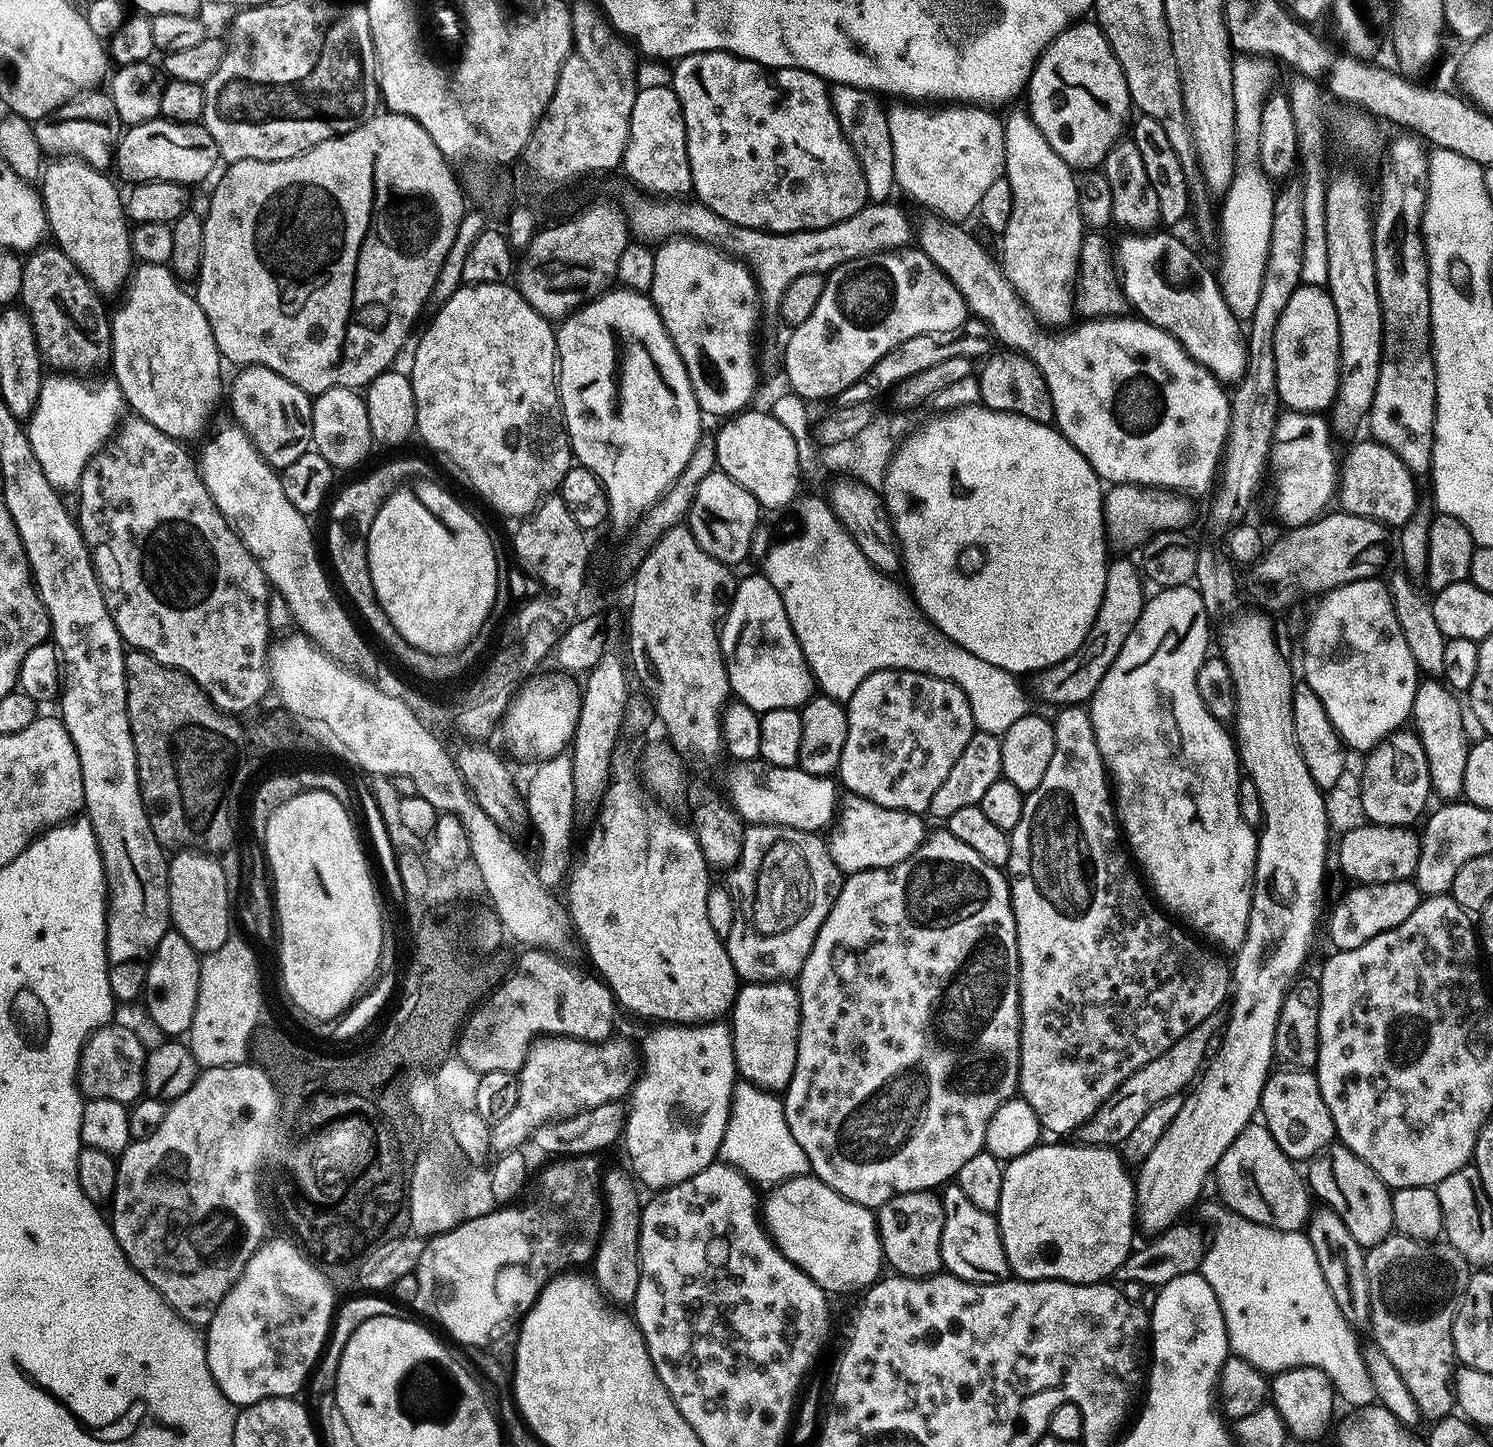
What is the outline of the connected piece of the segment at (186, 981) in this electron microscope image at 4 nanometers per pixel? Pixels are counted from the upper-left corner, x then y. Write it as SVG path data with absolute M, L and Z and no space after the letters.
M169 930L154 950L148 964L142 1000L148 1003L149 1018L165 1032L165 1037L183 1037L192 1027L200 985L200 962L201 957L190 946L190 942L186 942L186 938L182 938L182 934L175 930Z

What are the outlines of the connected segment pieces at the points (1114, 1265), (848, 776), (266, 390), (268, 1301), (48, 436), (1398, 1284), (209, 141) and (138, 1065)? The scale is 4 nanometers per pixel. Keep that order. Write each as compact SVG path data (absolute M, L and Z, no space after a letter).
M1047 1144L1003 1165L1002 1198L998 1209L1000 1237L1011 1275L1017 1280L1065 1280L1098 1284L1115 1277L1133 1251L1132 1227L1138 1224L1136 1186L1117 1149L1099 1144Z
M887 668L870 674L870 678L866 678L858 690L854 690L854 694L846 701L846 707L848 729L838 769L839 783L843 787L845 784L851 795L874 801L884 808L925 813L930 799L942 786L958 755L966 750L966 742L970 742L972 737L974 725L966 694L954 682L937 676Z
M260 364L241 367L237 372L240 373L232 380L232 410L237 418L235 421L248 433L256 449L273 468L279 470L290 466L290 462L302 458L302 454L312 448L312 400L308 393L294 386L294 382L282 378L282 374L274 374L274 370Z
M266 1240L261 1244L218 1306L214 1318L206 1325L210 1374L233 1406L253 1404L275 1396L295 1397L303 1384L305 1387L332 1327L334 1318L328 1314L328 1308L336 1311L338 1304L332 1300L336 1292L337 1288L328 1288L328 1280L324 1280L308 1260L296 1256L296 1248L288 1248L288 1244L269 1244Z
M76 374L52 375L56 376L45 375L43 377L36 409L33 410L26 424L28 437L30 446L34 446L34 458L38 458L38 466L42 466L42 474L46 474L49 482L57 490L65 490L64 488L76 490L79 489L80 479L87 470L89 462L113 439L121 423L120 411L125 411L126 408L124 395L120 393L119 386L112 378L100 380L97 384L87 384L86 381L79 380L81 377Z
M1389 1234L1367 1249L1364 1266L1371 1304L1370 1328L1380 1332L1379 1351L1384 1352L1394 1370L1402 1374L1402 1382L1406 1382L1410 1394L1414 1394L1414 1402L1418 1402L1423 1419L1439 1422L1453 1411L1456 1404L1454 1373L1458 1361L1452 1327L1460 1299L1468 1285L1470 1265L1464 1255L1447 1242L1427 1244L1403 1234Z
M157 118L150 122L136 124L129 127L121 135L116 144L114 153L114 172L124 180L129 180L129 185L146 184L152 180L161 180L170 184L193 186L200 184L212 172L212 167L218 164L218 153L214 138L199 123L175 124L172 120Z
M109 1022L93 1032L80 1052L80 1074L78 1083L81 1093L91 1098L114 1098L131 1106L145 1095L144 1064L146 1047L128 1028L117 1022Z

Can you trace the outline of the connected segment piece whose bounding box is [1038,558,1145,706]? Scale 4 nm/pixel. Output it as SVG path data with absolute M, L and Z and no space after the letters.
M1109 559L1106 570L1106 590L1102 594L1102 602L1098 614L1088 631L1084 645L1074 654L1058 662L1053 668L1046 668L1039 673L1040 696L1055 706L1080 706L1091 701L1098 690L1106 670L1118 658L1118 650L1126 646L1126 638L1130 638L1130 630L1138 622L1144 609L1143 582L1145 577L1135 560Z

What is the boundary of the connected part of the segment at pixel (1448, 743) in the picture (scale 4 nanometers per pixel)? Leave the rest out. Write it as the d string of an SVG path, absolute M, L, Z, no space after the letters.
M1424 678L1416 685L1411 719L1416 720L1414 732L1419 737L1425 750L1426 762L1429 766L1429 778L1435 795L1445 796L1448 802L1455 801L1464 790L1466 774L1466 758L1470 740L1464 737L1464 716L1460 713L1457 693L1447 684L1436 678Z

